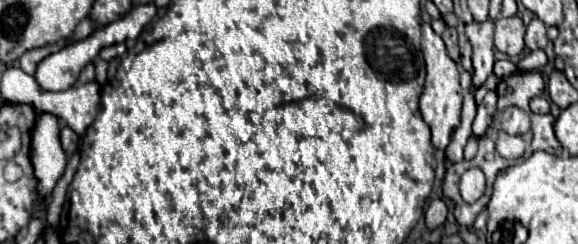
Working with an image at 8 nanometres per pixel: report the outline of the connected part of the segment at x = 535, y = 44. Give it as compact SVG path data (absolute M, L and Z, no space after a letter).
M533 18L531 24L527 26L527 34L525 34L525 46L529 50L539 50L547 46L547 36L545 36L545 24L539 18Z

